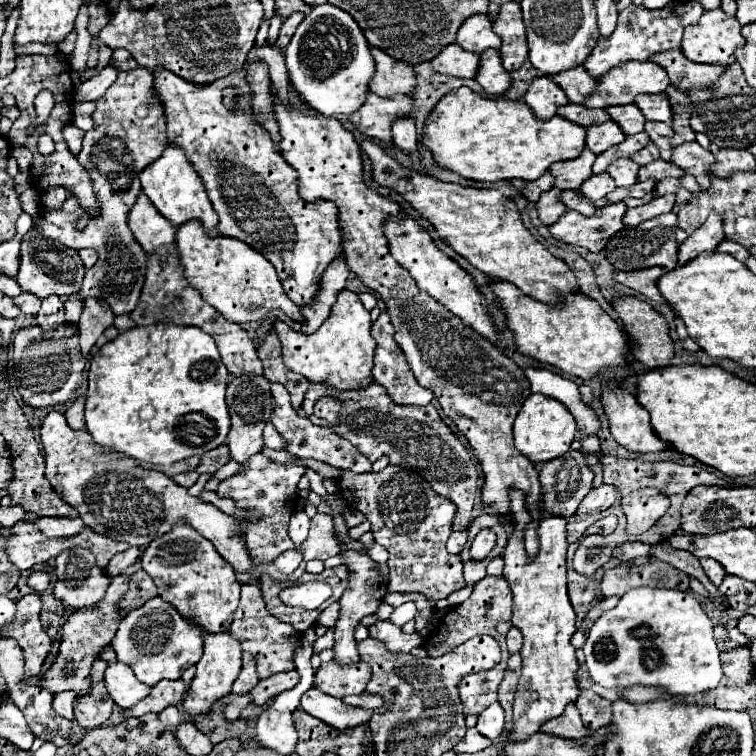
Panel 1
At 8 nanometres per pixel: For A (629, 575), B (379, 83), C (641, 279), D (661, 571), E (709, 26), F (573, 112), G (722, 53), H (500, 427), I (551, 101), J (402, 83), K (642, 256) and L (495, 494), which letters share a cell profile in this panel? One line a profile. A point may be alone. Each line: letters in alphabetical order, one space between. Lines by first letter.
A D
B J
C
E G
F
H L
I
K

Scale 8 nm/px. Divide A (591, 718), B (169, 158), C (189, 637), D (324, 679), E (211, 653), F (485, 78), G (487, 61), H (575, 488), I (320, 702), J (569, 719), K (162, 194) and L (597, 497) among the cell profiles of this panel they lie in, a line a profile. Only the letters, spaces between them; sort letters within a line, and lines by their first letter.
A
B K
C
D
E
F G
H
I
J
L

